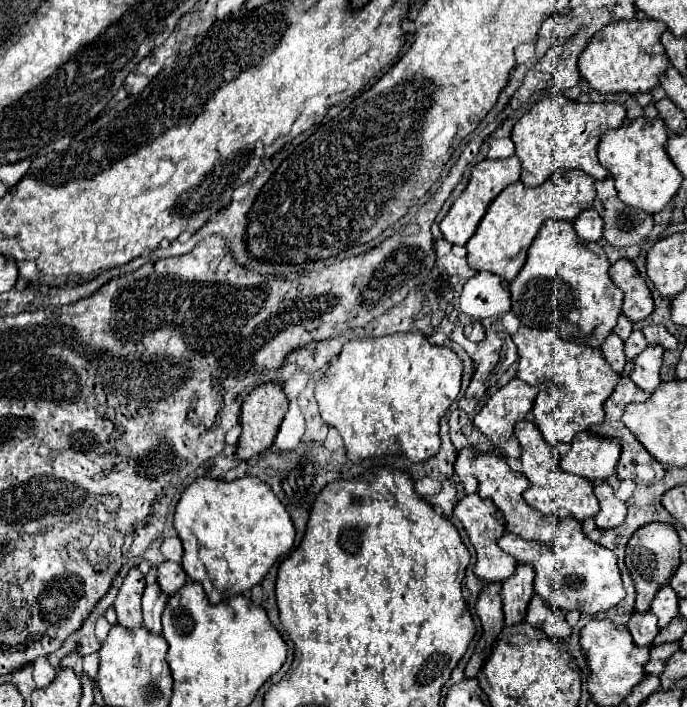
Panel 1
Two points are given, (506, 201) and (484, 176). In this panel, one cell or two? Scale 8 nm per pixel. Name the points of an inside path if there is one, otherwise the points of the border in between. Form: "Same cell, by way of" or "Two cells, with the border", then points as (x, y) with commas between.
Two cells, with the border (478, 229), (479, 222), (481, 222), (483, 216), (486, 216), (489, 204), (503, 191), (503, 188), (513, 184), (513, 182), (520, 181)

